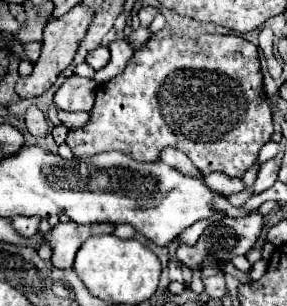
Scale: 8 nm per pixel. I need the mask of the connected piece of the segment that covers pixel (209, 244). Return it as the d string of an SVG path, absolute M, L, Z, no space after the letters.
M249 215L241 219L223 217L211 227L205 227L199 241L193 247L179 247L177 259L191 271L199 269L207 257L231 259L235 255L247 255L255 245L263 229L261 215Z

